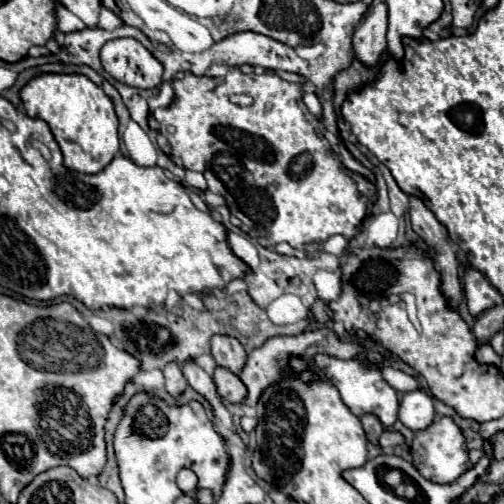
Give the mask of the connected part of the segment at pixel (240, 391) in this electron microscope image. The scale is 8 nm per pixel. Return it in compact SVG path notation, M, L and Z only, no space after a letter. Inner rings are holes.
M216 366L214 370L214 384L218 388L218 394L234 404L242 402L246 396L246 386L240 382L240 378L232 372L228 372L226 368Z

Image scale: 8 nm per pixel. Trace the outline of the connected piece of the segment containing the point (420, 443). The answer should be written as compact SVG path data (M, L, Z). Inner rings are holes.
M438 416L428 428L424 428L424 432L414 432L414 440L410 444L410 456L414 468L426 480L436 484L454 482L454 478L462 476L470 466L468 452L466 452L466 438L450 416Z

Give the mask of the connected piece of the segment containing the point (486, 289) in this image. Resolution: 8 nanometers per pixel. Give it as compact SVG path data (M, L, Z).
M474 268L466 270L464 278L464 294L468 302L468 310L472 316L478 316L480 312L496 306L502 302L502 296L496 288L490 286L490 282Z

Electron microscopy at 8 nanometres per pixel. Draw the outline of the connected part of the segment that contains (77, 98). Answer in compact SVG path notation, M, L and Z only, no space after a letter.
M42 74L30 80L20 90L24 110L30 118L42 118L48 122L56 142L62 148L64 166L68 170L96 174L100 172L118 152L118 118L110 98L90 82L86 76L78 74Z

